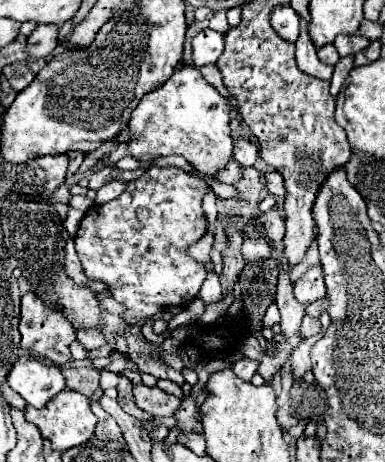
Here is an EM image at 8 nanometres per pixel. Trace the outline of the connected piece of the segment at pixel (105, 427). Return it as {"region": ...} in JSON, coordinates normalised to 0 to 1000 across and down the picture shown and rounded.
{"region":[[[239,868],[239,890],[244,898],[255,903],[255,920],[249,920],[249,946],[270,950],[270,955],[286,955],[286,950],[317,950],[317,933],[312,924],[301,920],[301,911],[260,881],[255,868]]]}

